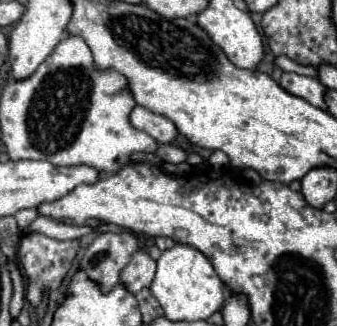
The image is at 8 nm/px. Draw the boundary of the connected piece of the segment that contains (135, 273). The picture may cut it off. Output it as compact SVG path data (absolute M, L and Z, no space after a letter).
M135 251L131 261L125 265L125 269L119 275L119 283L129 293L139 293L141 289L149 287L155 277L155 261L147 251Z

